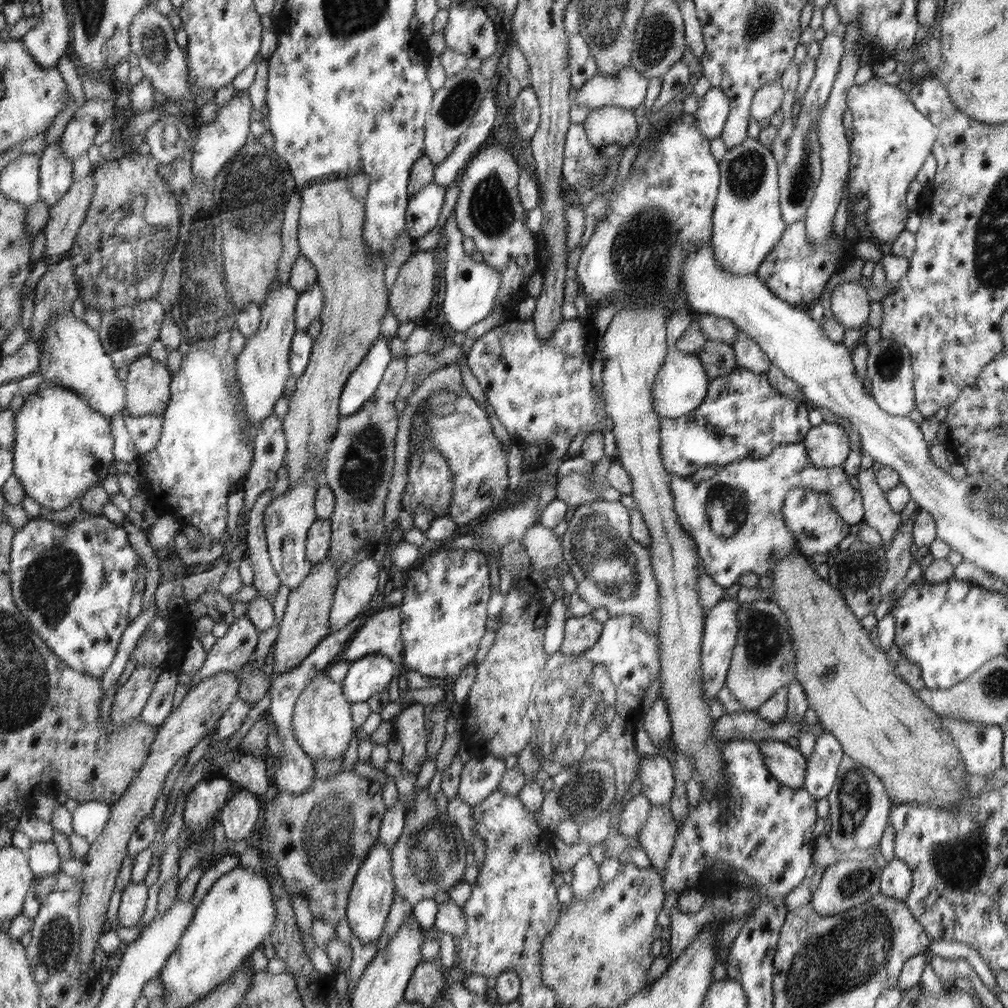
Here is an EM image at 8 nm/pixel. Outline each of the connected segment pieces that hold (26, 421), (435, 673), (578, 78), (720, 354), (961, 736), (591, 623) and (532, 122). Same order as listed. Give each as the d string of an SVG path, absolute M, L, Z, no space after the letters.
M43 383L26 396L22 408L14 414L13 476L16 476L26 495L32 497L41 507L64 509L74 499L80 499L90 487L109 476L109 468L115 461L113 456L114 436L112 436L111 418L95 412L84 397L75 394L72 389L58 383Z
M441 548L428 560L408 573L403 580L404 595L399 607L404 614L404 622L401 624L402 640L405 642L405 654L403 666L419 672L422 676L446 679L460 675L464 666L468 666L474 659L478 650L480 638L486 632L486 606L490 600L490 566L484 554L478 554L474 549Z
M569 33L568 68L572 77L573 90L586 84L586 80L599 74L596 58L590 54L589 42L578 33Z
M708 339L696 355L702 360L710 381L728 374L738 365L732 345L724 341Z
M944 717L942 724L954 738L968 773L988 776L1003 765L1003 732L1000 725L984 725Z
M591 615L569 617L566 619L565 633L560 652L567 655L578 655L590 650L599 639L603 624L594 620Z
M530 86L521 88L513 104L513 121L522 139L531 139L538 130L541 108L537 94Z

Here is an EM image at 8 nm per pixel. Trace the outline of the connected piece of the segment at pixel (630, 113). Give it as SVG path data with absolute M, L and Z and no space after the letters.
M603 106L592 109L583 126L588 141L594 147L606 147L608 144L620 144L624 149L630 146L638 136L635 109L619 106Z

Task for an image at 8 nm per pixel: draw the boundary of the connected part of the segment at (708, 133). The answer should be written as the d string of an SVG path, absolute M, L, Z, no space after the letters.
M710 87L707 93L698 99L695 118L698 130L706 140L721 138L730 110L732 110L732 101L725 92L722 92L722 89Z

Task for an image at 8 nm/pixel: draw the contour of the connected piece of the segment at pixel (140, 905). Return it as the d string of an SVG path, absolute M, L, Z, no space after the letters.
M132 881L123 889L118 914L118 923L122 927L139 925L146 909L148 890L144 882L134 884Z

